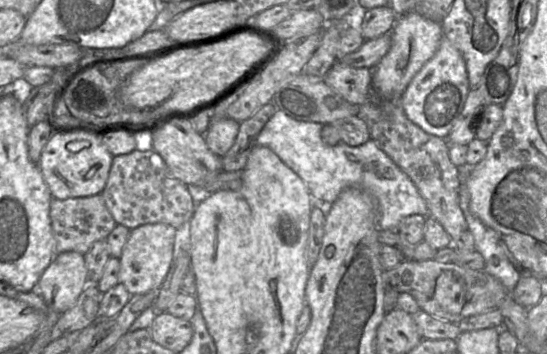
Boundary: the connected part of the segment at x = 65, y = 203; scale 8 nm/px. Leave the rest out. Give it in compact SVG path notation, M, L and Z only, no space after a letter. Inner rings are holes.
M101 194L62 200L52 197L50 220L55 239L56 255L68 251L85 255L96 241L106 240L117 224L107 209Z

